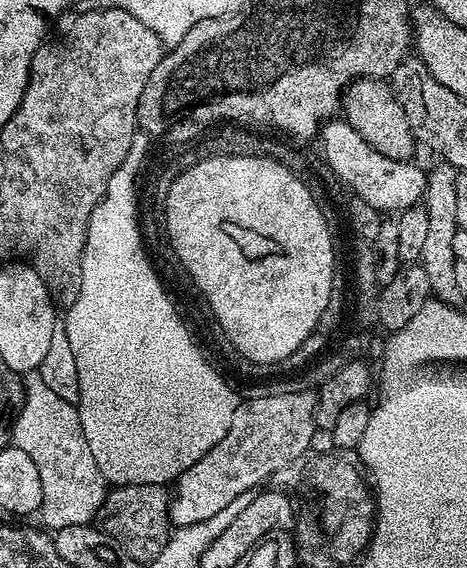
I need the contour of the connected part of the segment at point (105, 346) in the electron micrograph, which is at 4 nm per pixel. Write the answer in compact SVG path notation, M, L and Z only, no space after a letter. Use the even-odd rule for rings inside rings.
M140 136L132 139L130 152L126 152L126 158L116 169L114 176L110 176L110 184L106 188L102 200L90 216L88 235L82 256L82 288L78 292L78 300L74 300L74 304L67 307L68 318L63 319L66 336L69 337L70 348L73 349L77 365L78 388L80 389L78 409L82 420L82 432L86 436L86 444L90 444L90 452L94 455L94 464L98 464L105 483L111 484L113 487L126 485L163 486L175 483L182 472L186 472L195 462L202 460L202 456L206 456L206 452L210 452L210 448L214 448L214 444L218 444L218 440L222 440L222 436L226 436L226 432L230 428L230 420L234 420L234 412L238 405L237 391L231 391L227 386L224 386L223 382L216 378L216 374L201 361L197 350L193 349L188 334L185 334L184 327L181 326L180 322L177 322L176 314L172 312L172 307L165 301L160 286L156 285L152 272L148 265L145 265L144 255L140 252L136 228L133 226L132 179L137 165L146 160L143 140L145 141Z

